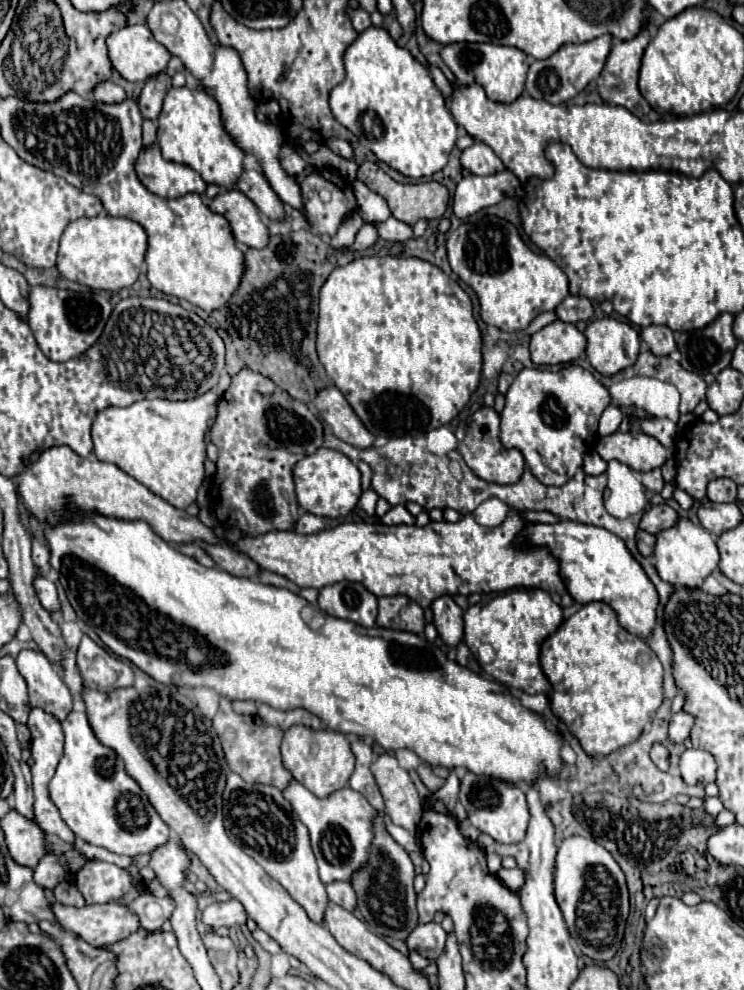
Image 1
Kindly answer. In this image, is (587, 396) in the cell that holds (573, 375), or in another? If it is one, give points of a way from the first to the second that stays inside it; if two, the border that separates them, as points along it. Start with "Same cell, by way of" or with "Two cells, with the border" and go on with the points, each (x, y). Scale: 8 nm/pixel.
Same cell, by way of (581, 386)

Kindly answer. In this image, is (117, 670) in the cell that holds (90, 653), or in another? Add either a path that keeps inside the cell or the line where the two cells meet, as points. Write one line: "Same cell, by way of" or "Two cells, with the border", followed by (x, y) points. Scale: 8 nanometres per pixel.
Same cell, by way of (100, 651)

